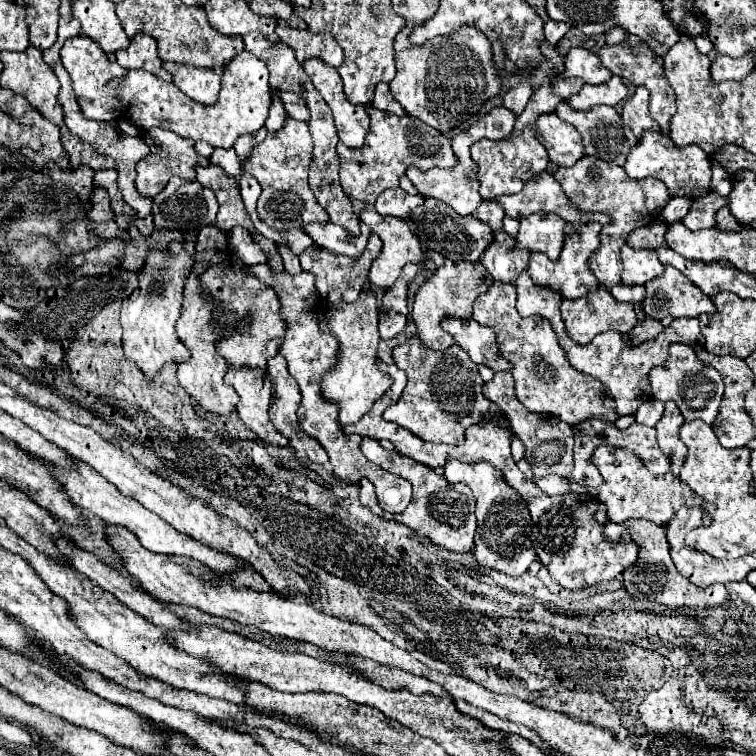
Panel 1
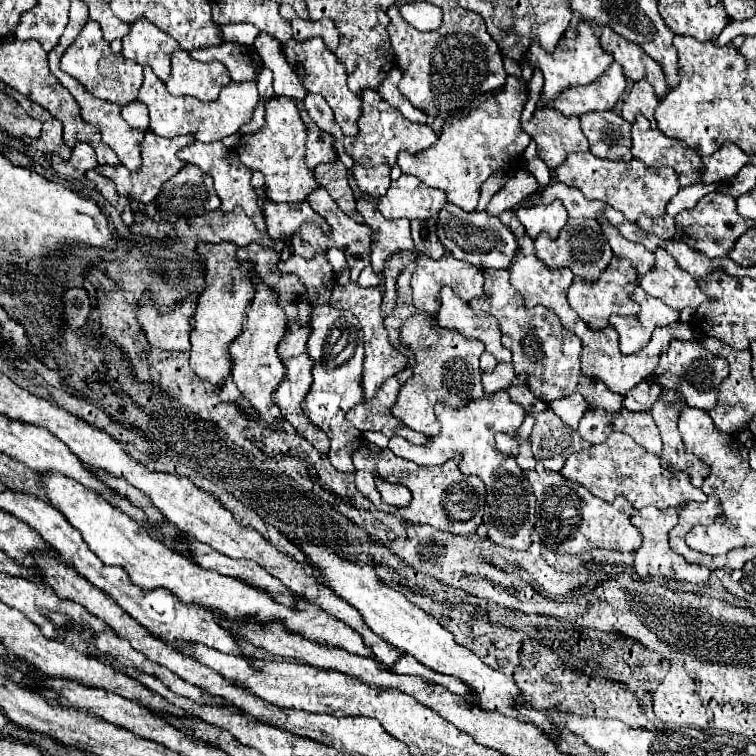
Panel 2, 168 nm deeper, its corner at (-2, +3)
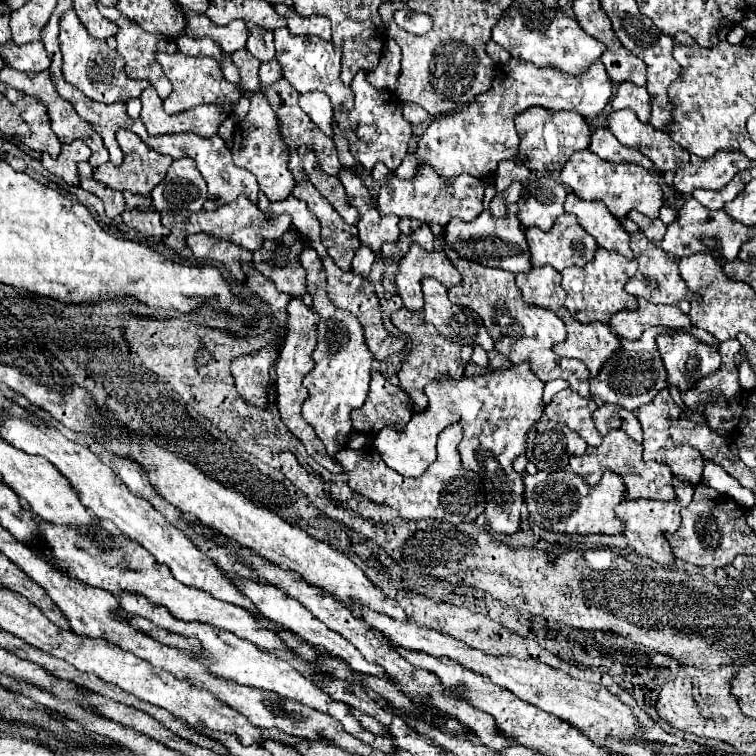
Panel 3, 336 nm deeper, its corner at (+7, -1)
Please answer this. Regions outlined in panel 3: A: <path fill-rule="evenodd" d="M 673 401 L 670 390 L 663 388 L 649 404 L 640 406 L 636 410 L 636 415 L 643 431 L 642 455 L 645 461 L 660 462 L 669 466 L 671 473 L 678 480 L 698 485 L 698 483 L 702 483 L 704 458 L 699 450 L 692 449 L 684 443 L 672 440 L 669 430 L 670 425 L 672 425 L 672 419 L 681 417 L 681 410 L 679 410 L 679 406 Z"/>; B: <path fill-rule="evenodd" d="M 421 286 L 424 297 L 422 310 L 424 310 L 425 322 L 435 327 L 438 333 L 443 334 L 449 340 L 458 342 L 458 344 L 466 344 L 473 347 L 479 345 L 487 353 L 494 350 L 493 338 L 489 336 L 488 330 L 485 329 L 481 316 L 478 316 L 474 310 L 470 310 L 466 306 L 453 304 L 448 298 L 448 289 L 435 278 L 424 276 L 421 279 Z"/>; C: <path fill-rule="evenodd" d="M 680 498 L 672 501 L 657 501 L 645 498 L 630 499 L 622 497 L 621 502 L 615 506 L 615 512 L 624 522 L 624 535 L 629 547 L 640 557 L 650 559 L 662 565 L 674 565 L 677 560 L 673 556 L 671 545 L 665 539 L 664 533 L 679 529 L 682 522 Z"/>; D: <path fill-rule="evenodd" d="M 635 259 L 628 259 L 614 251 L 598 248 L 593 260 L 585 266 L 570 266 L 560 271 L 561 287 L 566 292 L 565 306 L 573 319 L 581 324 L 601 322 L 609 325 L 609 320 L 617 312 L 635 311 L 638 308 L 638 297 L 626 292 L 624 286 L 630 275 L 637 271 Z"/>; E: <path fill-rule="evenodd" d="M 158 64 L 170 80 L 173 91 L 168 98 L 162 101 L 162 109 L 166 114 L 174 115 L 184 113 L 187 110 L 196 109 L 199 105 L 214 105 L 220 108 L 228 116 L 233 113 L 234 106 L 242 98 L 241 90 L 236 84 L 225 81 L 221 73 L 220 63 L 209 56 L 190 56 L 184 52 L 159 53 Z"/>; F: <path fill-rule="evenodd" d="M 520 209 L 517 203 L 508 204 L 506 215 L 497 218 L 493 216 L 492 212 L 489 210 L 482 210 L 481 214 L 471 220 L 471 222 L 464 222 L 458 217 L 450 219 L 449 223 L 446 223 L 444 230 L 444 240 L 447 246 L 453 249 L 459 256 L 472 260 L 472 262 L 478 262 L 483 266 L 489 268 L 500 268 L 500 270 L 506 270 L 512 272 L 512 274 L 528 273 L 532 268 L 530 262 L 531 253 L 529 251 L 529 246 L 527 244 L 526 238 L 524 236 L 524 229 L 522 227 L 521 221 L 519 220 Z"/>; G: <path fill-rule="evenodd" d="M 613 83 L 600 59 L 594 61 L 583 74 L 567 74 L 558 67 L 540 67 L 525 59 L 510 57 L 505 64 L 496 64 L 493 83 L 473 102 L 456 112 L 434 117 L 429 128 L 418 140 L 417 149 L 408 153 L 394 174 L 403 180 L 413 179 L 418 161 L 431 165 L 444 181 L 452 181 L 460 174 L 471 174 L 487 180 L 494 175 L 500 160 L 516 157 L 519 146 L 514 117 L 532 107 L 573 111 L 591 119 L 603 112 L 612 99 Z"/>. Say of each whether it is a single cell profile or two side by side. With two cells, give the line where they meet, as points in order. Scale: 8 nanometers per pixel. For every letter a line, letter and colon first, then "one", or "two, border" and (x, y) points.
A: one
B: one
C: one
D: one
E: one
F: one
G: one

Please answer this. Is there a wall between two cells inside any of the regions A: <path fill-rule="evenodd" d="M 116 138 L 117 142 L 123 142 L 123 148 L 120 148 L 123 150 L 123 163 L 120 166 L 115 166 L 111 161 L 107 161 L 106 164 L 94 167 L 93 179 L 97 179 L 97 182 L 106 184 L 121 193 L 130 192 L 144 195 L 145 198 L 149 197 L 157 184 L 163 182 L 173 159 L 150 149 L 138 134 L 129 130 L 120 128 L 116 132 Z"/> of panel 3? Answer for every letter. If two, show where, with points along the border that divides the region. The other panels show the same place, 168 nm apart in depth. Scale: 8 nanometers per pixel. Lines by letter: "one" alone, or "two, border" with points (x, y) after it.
A: one

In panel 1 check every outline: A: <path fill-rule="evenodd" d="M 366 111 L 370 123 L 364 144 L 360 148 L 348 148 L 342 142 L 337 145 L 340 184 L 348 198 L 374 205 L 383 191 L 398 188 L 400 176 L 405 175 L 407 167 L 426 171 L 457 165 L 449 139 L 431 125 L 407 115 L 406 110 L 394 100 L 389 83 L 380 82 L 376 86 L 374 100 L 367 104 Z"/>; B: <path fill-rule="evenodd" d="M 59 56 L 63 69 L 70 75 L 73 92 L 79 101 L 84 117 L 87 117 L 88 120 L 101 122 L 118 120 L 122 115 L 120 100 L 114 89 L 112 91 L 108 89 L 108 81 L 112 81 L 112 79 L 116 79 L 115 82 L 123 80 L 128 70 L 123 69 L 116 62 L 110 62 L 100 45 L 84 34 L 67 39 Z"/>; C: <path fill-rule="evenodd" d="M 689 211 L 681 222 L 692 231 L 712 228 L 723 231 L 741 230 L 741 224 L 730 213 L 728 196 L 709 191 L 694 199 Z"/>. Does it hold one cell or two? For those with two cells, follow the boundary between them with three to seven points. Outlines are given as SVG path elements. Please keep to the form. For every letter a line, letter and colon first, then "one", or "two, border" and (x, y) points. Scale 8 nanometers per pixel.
A: two, border (370, 104), (378, 109), (387, 110), (397, 115), (405, 114)
B: one
C: two, border (728, 206), (724, 206), (715, 214), (717, 227)

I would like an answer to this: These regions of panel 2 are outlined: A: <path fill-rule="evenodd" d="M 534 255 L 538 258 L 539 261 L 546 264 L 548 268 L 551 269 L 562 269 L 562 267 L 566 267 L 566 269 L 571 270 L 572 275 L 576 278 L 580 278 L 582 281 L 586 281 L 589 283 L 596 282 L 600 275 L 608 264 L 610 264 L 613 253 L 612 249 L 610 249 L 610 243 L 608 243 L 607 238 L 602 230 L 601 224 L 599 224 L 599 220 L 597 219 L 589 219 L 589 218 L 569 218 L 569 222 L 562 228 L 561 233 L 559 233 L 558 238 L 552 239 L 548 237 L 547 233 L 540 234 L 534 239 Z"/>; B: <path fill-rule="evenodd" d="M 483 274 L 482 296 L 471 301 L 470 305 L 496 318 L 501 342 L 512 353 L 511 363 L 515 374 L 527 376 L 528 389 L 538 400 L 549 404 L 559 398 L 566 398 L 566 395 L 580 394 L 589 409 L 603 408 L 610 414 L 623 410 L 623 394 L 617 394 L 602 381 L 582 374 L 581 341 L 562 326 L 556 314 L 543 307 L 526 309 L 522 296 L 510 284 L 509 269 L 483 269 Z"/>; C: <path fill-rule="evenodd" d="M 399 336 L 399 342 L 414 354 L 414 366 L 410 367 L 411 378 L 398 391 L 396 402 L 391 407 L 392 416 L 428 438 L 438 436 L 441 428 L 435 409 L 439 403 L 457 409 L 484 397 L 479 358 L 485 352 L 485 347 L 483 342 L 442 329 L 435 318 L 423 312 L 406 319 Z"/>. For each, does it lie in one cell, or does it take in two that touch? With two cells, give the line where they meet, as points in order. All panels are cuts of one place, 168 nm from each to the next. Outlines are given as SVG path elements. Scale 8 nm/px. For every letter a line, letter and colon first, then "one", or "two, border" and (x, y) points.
A: one
B: one
C: one

